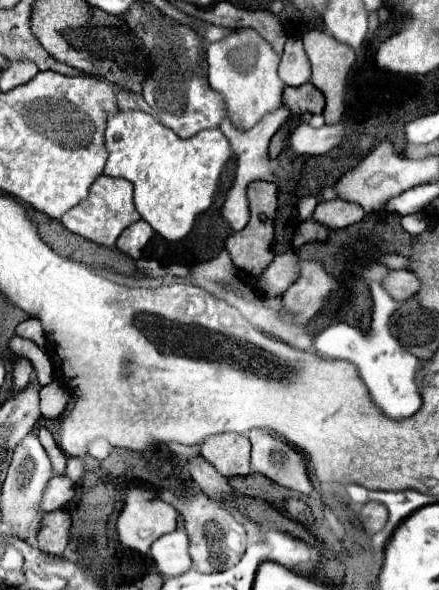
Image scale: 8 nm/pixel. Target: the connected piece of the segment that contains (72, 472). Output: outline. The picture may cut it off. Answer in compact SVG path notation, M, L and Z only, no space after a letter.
M68 458L64 476L70 478L72 482L76 482L76 480L82 476L82 472L84 472L84 468L82 468L82 460L80 460L80 458Z

